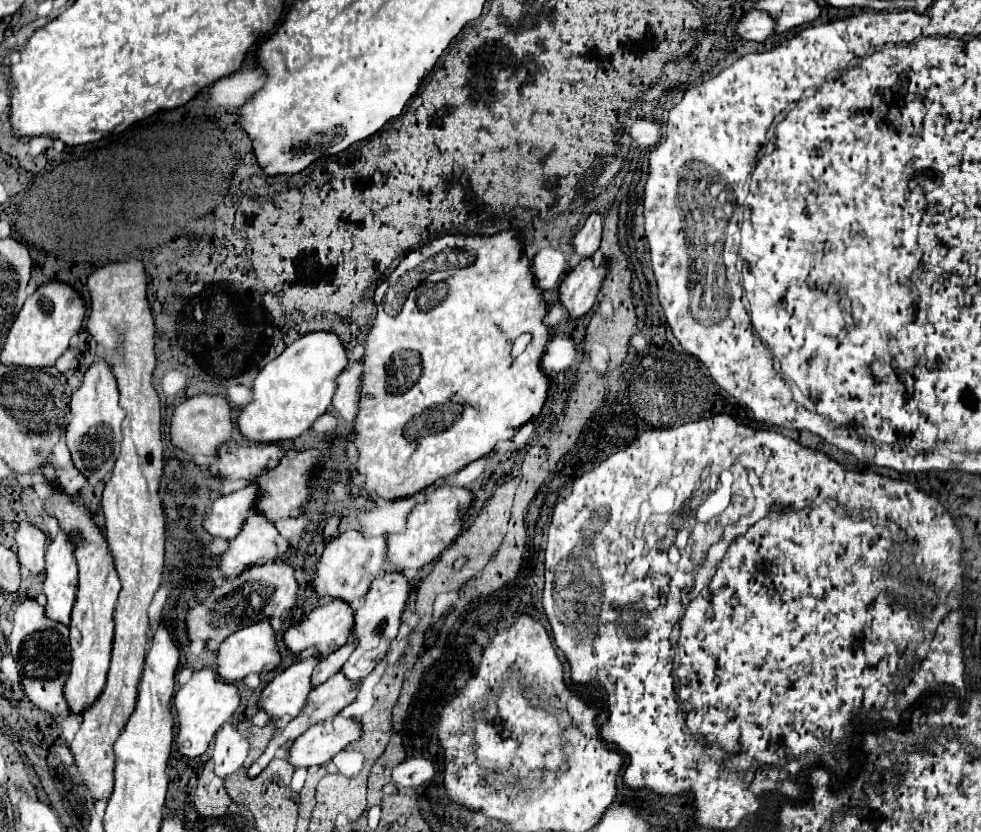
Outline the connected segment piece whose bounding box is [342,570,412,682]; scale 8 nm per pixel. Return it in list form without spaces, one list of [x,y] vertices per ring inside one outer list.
[[[400,570],[384,572],[372,582],[372,586],[366,594],[364,606],[356,608],[354,638],[358,638],[358,648],[352,652],[352,656],[348,658],[348,662],[342,668],[342,672],[352,682],[366,678],[374,670],[374,666],[384,658],[386,650],[390,648],[390,642],[396,638],[398,628],[400,628],[400,616],[402,616],[402,612],[408,604],[408,598],[410,598],[410,584],[412,584],[412,580]]]

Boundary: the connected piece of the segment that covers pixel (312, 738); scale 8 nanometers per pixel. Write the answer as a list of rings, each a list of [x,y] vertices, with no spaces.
[[[334,716],[304,732],[290,748],[292,766],[316,766],[330,762],[340,750],[362,736],[362,724],[354,718]]]

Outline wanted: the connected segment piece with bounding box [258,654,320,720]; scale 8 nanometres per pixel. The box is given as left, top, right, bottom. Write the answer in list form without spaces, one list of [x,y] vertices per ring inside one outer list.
[[[320,654],[298,660],[284,672],[280,672],[262,692],[260,708],[266,710],[272,720],[290,714],[292,718],[308,704],[312,692],[312,672],[320,664]]]

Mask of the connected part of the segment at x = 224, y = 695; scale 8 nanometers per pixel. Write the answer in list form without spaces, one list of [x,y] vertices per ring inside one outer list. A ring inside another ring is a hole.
[[[206,666],[198,672],[194,672],[192,680],[186,682],[184,686],[178,688],[178,692],[174,694],[174,712],[178,714],[178,750],[180,754],[188,756],[188,758],[198,758],[202,756],[216,730],[230,720],[230,716],[234,714],[234,710],[240,706],[240,690],[236,684],[224,682],[220,680],[220,676],[216,674],[216,668]]]

